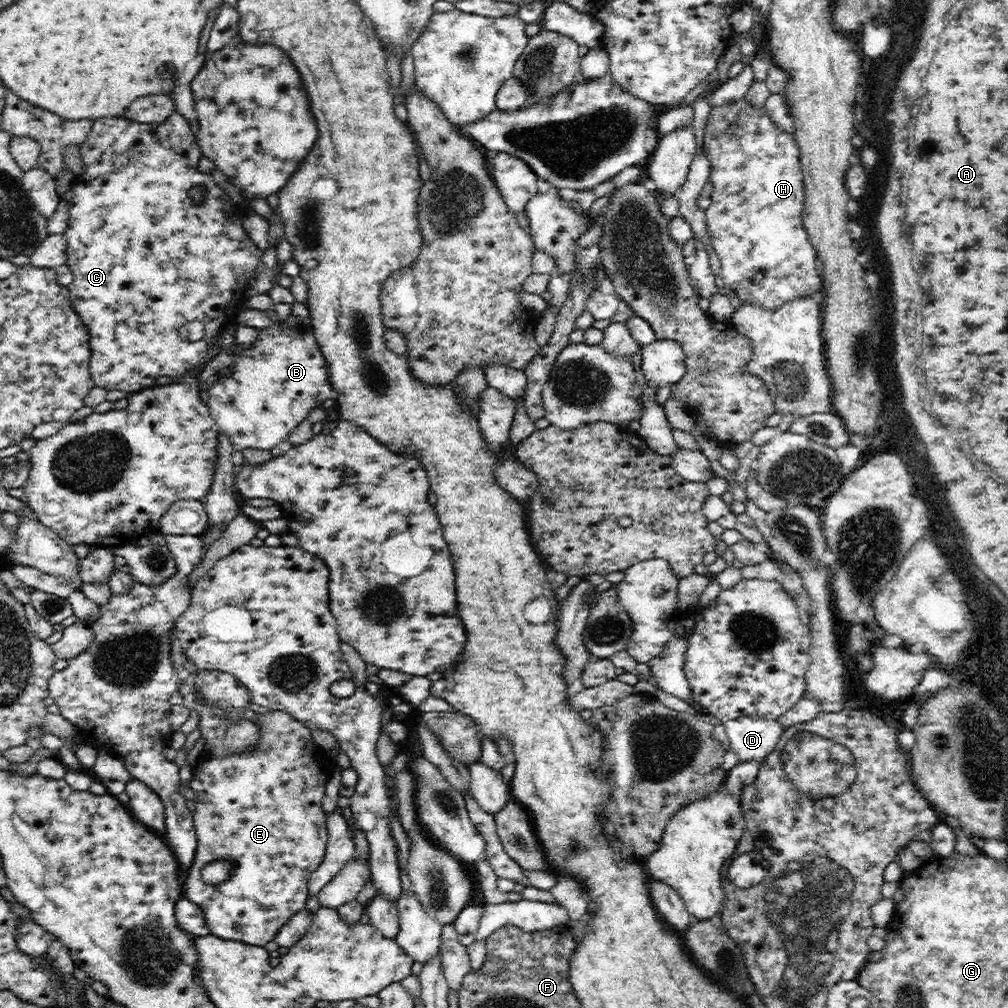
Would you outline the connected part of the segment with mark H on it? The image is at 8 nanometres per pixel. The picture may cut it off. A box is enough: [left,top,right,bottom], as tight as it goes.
[703,99,823,313]

